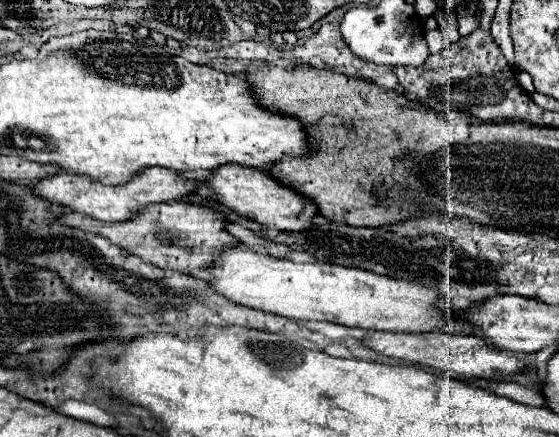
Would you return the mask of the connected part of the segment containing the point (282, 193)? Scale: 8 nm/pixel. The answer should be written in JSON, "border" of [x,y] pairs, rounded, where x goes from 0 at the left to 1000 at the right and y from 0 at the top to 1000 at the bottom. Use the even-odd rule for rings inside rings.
{"border":[[[404,375],[383,389],[379,407],[369,412],[369,426],[383,435],[394,467],[479,522],[519,526],[519,531],[540,531],[540,526],[565,522],[558,508],[558,499],[569,494],[565,467],[555,453],[522,435],[519,426],[497,416],[479,389],[454,389],[454,384],[440,384],[429,375]]]}

